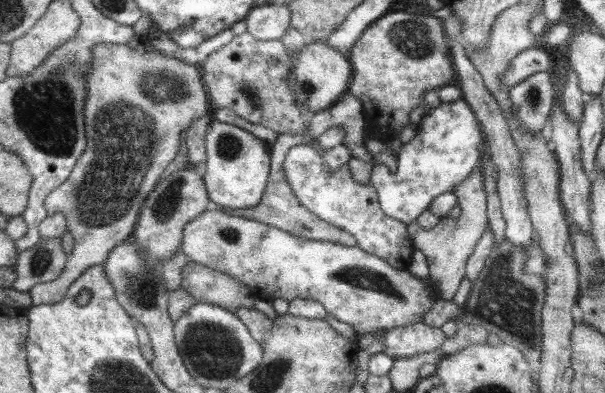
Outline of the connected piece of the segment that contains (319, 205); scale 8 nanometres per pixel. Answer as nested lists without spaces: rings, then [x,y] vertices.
[[[298,144],[289,149],[284,162],[286,179],[293,196],[305,210],[335,228],[344,229],[357,241],[357,246],[368,254],[385,260],[395,269],[405,269],[412,263],[407,227],[384,214],[370,182],[357,182],[349,172],[348,164],[337,170],[327,169],[320,152],[311,145]]]

